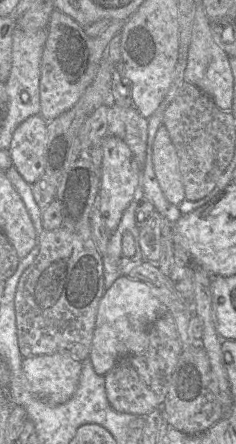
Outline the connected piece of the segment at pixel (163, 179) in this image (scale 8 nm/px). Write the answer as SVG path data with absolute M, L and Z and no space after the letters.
M161 125L156 133L152 159L154 172L164 196L171 204L179 206L185 199L179 157L164 125Z

